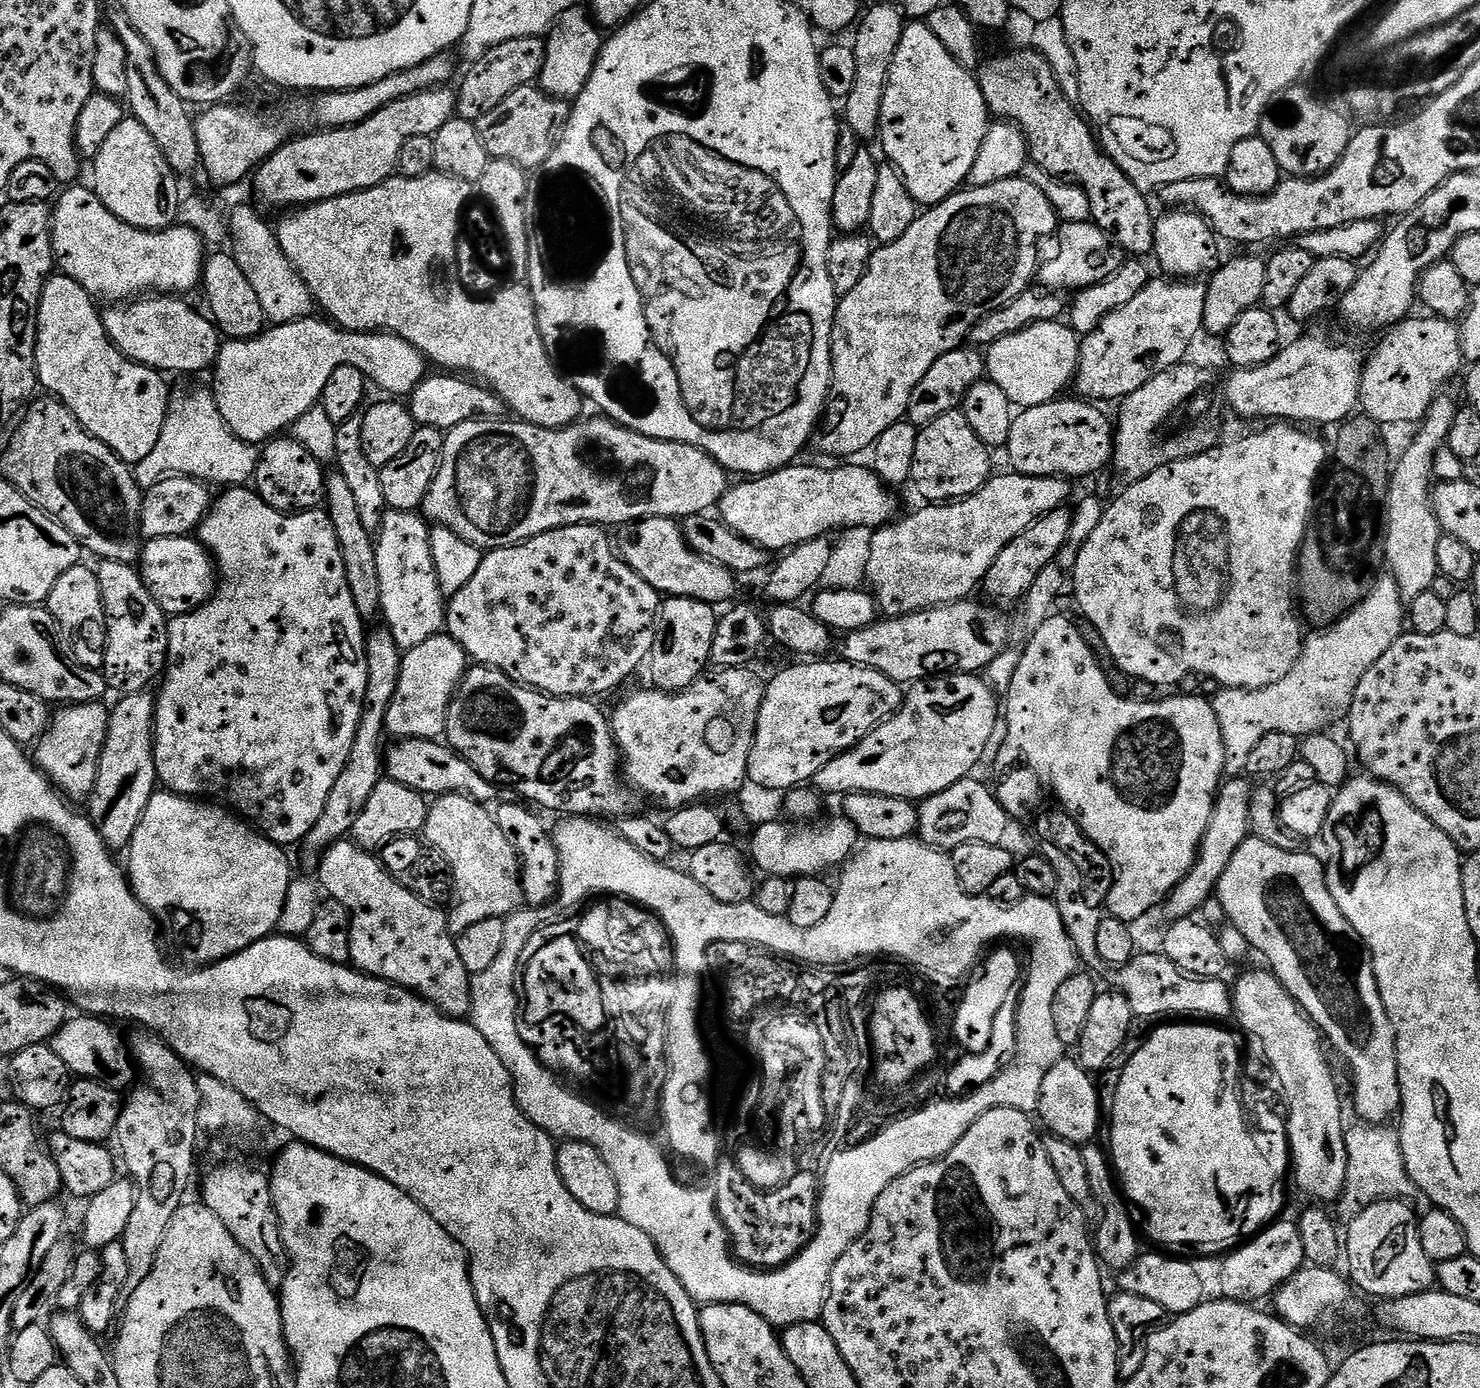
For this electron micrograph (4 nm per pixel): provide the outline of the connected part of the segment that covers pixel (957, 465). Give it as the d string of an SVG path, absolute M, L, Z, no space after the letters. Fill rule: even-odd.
M963 411L947 412L918 431L911 487L916 487L928 502L962 500L975 494L993 475L991 455L988 445L970 430L970 422L966 422Z

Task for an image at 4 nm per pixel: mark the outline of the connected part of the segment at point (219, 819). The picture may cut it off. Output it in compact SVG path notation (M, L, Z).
M158 790L150 798L146 810L142 814L142 822L138 822L138 830L134 830L134 838L126 849L128 864L126 863L126 875L132 886L132 893L140 899L142 906L155 918L157 925L162 926L162 932L172 939L172 948L178 955L184 956L185 965L203 966L215 964L217 960L225 956L232 956L235 952L241 952L249 948L256 940L263 940L265 936L271 936L280 927L282 918L282 906L286 906L286 894L290 890L294 879L292 864L281 845L269 840L263 832L257 830L251 823L245 822L239 815L233 814L227 807L216 802L205 802L200 798L180 796L176 792Z

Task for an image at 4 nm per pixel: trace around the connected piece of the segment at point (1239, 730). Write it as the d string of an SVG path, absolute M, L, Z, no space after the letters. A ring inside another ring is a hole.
M1391 574L1381 575L1370 590L1370 594L1354 610L1347 612L1341 620L1328 628L1312 630L1304 637L1304 649L1300 651L1298 662L1294 662L1294 670L1282 678L1282 682L1274 682L1274 686L1265 688L1226 688L1221 687L1217 696L1211 697L1212 709L1218 718L1218 726L1222 730L1224 743L1224 774L1228 778L1240 778L1246 773L1246 762L1254 745L1266 738L1266 734L1290 734L1303 738L1331 729L1335 720L1343 721L1350 710L1350 702L1354 702L1354 690L1358 690L1358 682L1366 675L1366 670L1394 646L1398 637L1406 631L1406 601L1400 593L1400 587Z

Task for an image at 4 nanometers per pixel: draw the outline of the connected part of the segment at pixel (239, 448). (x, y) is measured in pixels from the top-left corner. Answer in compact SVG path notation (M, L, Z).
M207 387L192 388L189 392L171 393L168 417L162 434L158 434L158 443L134 466L134 475L144 490L167 476L190 476L209 486L244 486L255 477L259 460L257 445L236 437L223 421L211 391Z

